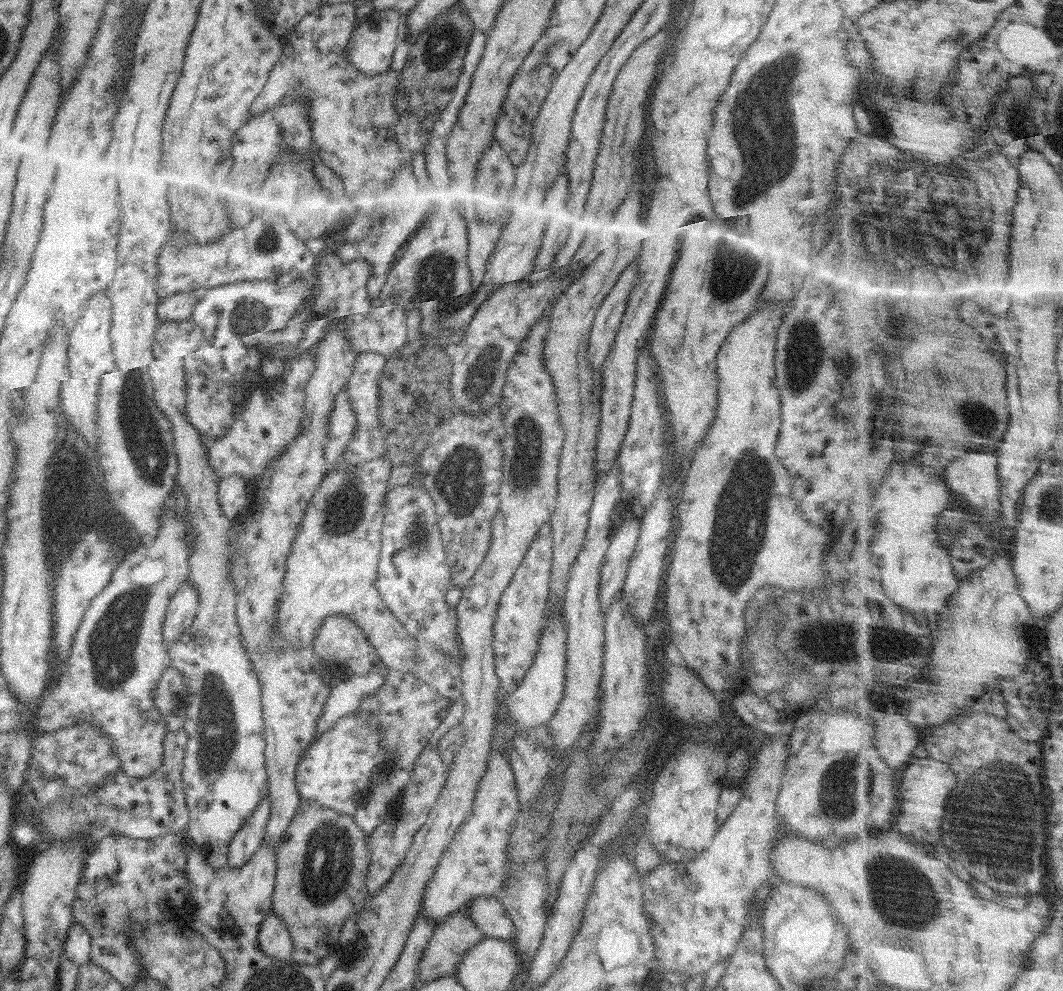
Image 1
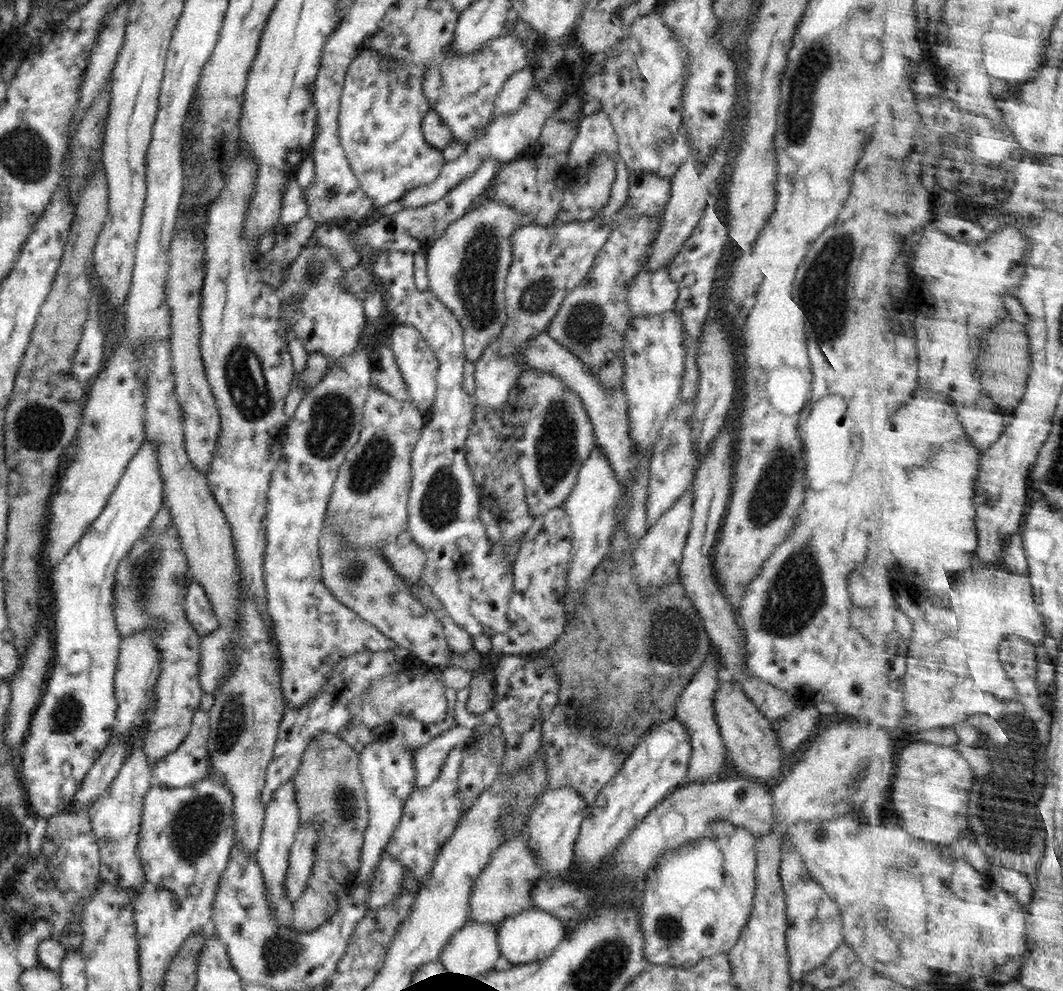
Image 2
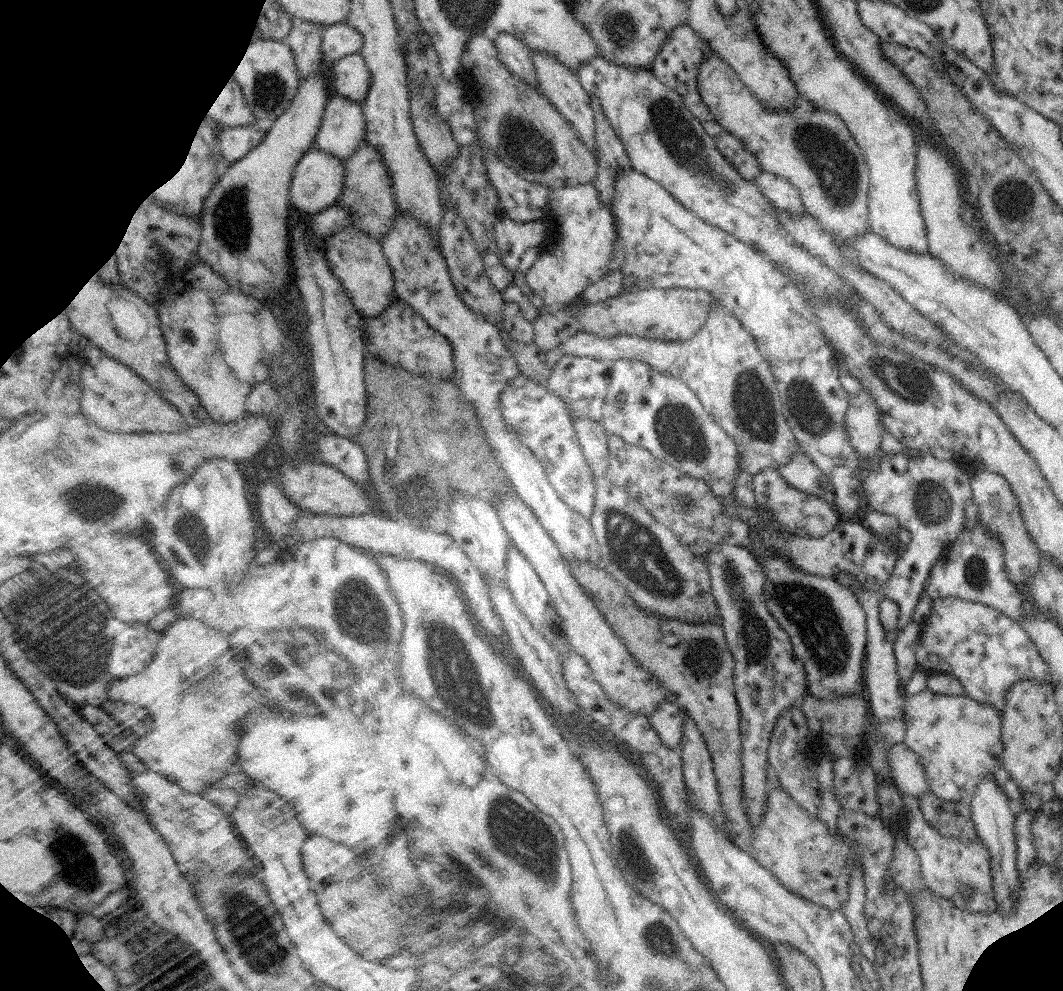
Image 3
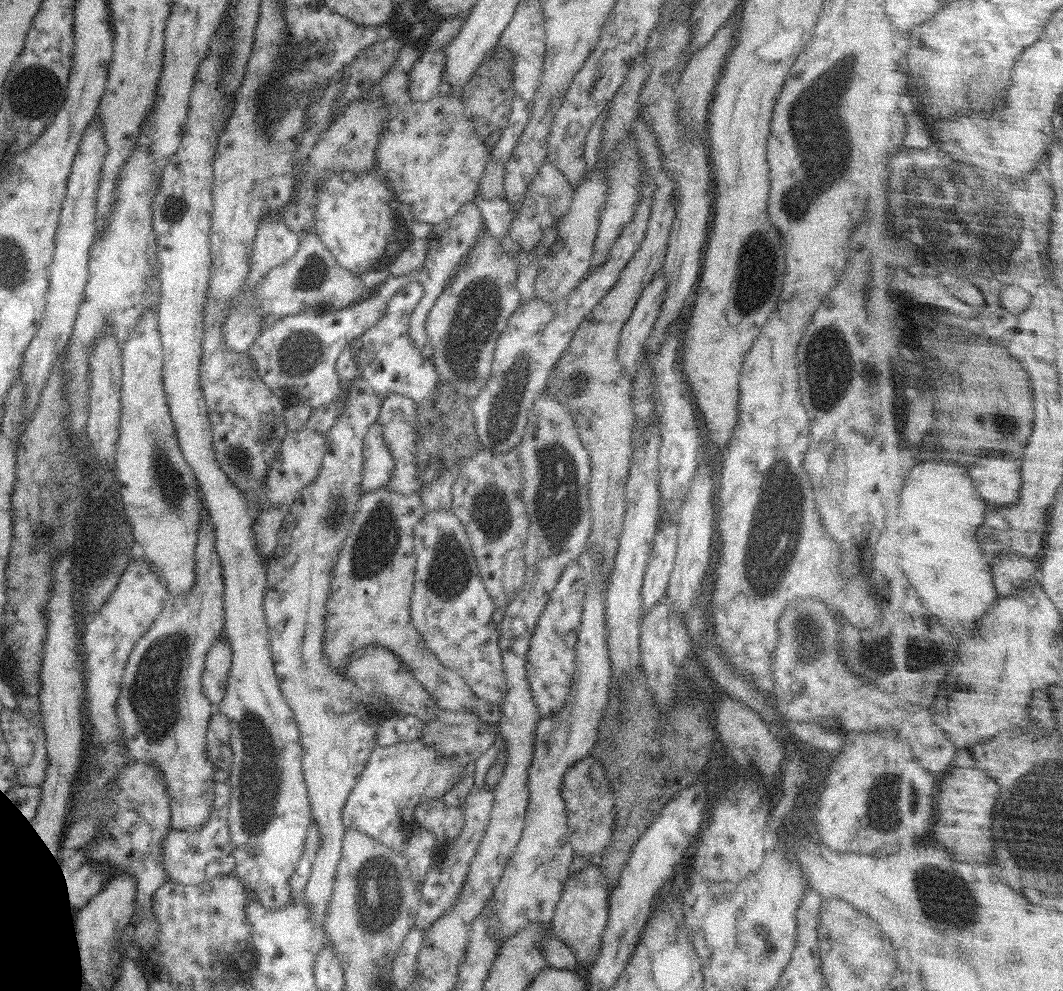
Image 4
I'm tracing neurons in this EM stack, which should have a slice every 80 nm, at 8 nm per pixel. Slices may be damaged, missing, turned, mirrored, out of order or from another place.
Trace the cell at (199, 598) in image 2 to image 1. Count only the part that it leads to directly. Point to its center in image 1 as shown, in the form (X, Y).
(183, 607)

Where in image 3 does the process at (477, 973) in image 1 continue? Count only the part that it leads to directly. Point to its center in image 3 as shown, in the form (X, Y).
(317, 180)

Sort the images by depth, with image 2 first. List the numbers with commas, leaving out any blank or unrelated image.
2, 3, 4, 1

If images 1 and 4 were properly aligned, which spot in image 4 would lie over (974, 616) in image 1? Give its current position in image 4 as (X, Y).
(1009, 622)

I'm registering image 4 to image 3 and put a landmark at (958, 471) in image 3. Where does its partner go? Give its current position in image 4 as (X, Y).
(262, 362)

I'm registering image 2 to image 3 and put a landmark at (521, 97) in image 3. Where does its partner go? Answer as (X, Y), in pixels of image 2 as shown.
(314, 848)

